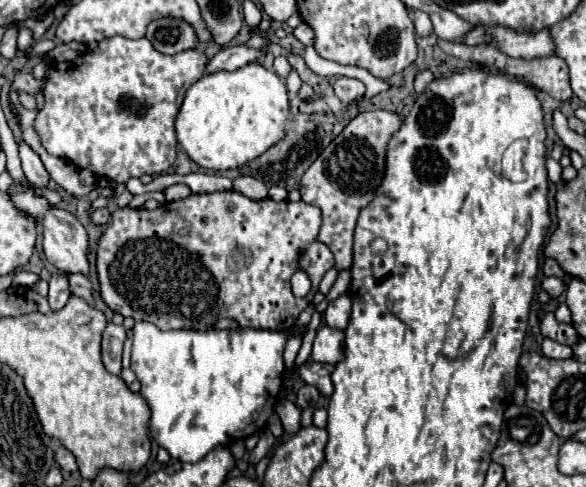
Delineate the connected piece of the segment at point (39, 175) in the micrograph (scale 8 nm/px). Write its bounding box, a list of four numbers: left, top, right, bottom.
[19,144,51,188]

